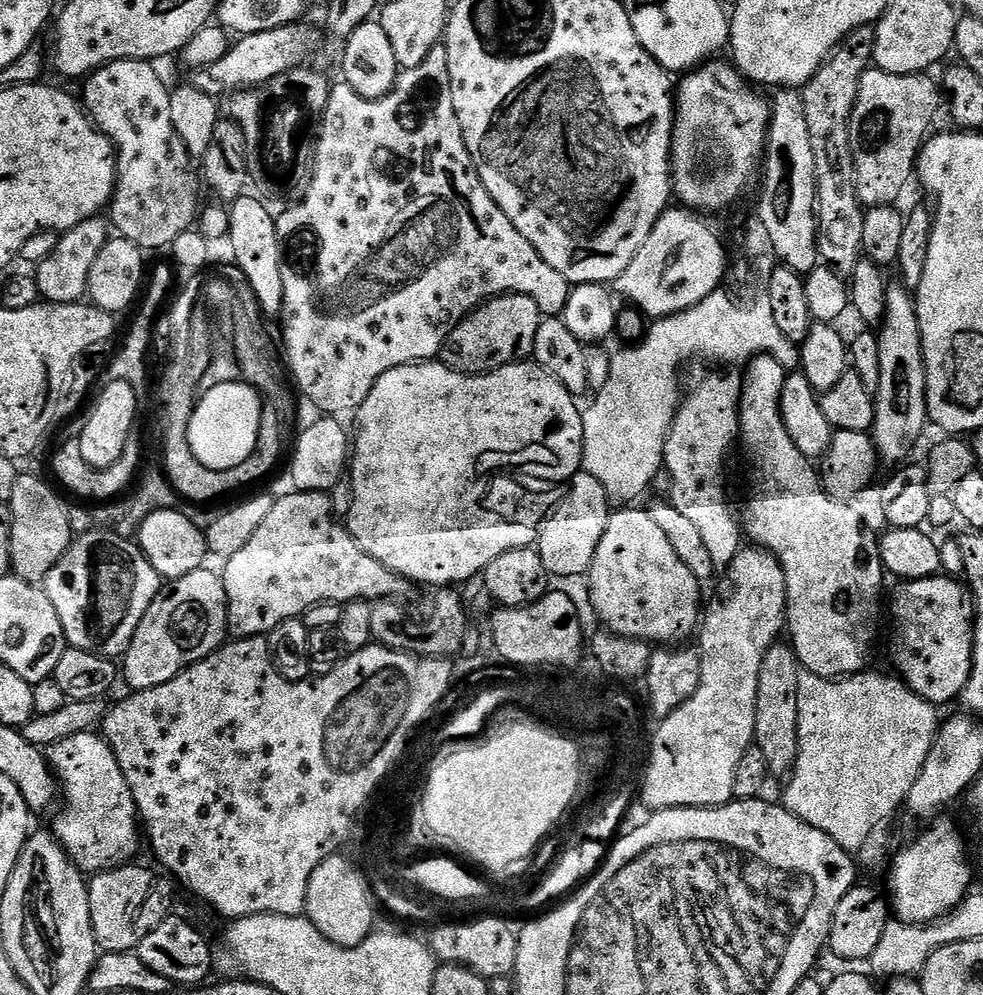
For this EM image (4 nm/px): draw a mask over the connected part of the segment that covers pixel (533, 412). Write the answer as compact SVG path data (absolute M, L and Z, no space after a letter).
M417 362L414 364L403 364L394 370L386 370L378 382L366 394L366 398L355 409L354 417L360 423L360 429L350 444L350 477L352 479L353 498L349 510L346 513L346 527L350 535L356 540L356 545L370 558L382 562L392 572L412 581L413 585L440 584L436 586L460 586L463 580L472 580L481 575L486 566L498 554L509 552L512 549L531 547L536 540L537 530L540 523L536 520L536 514L528 512L526 520L520 518L524 514L516 514L520 506L534 508L536 498L524 494L524 482L543 478L545 482L567 482L581 471L584 459L584 435L582 434L582 422L584 421L581 409L576 409L577 401L572 393L567 392L549 372L545 372L539 364L527 362L520 364L513 362L493 368L491 372L469 374L456 372L439 362Z

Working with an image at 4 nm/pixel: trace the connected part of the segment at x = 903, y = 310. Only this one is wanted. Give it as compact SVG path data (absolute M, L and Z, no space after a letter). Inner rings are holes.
M889 283L884 293L884 317L878 328L878 386L874 389L874 418L870 435L876 448L876 455L891 466L901 463L900 460L912 448L912 443L920 436L924 424L929 423L928 403L926 402L926 370L924 369L924 351L920 341L920 327L916 317L914 296L908 292L903 283Z

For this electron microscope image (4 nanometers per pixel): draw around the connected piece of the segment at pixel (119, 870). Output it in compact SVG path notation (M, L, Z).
M117 866L95 873L87 881L90 922L97 949L106 952L131 952L136 943L165 915L164 892L148 868Z

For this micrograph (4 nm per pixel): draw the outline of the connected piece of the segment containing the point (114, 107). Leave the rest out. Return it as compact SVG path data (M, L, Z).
M110 60L83 81L82 103L93 124L116 149L116 190L110 201L112 224L123 239L134 242L141 250L167 249L178 234L189 231L197 223L201 207L198 172L192 169L194 158L174 126L170 106L172 93L169 85L164 85L163 78L156 73L156 67L147 60Z

